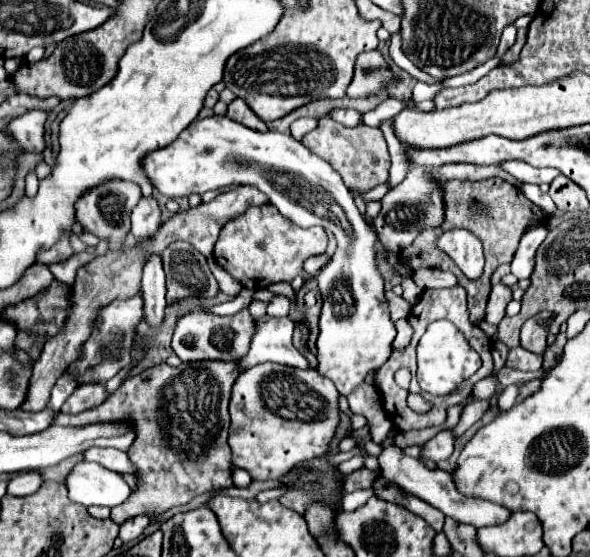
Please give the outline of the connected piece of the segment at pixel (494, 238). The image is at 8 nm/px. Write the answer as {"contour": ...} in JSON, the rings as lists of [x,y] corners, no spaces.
{"contour":[[[491,177],[483,181],[445,181],[441,183],[441,195],[443,195],[443,223],[441,230],[453,228],[469,229],[475,237],[483,238],[483,245],[487,245],[487,263],[481,279],[477,281],[459,281],[467,289],[467,305],[469,305],[469,317],[473,323],[481,323],[485,315],[485,305],[487,297],[491,291],[491,275],[495,267],[503,263],[511,263],[519,239],[523,233],[527,233],[529,227],[539,225],[539,223],[549,223],[549,215],[529,201],[515,185],[503,181],[501,177]]]}

